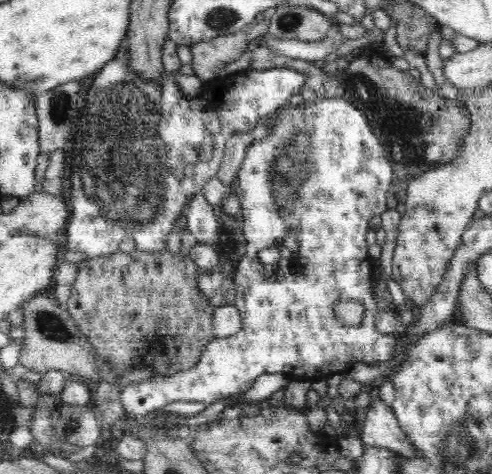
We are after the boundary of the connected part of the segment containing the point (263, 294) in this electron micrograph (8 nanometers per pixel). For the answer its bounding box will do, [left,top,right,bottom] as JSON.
[119,98,399,417]

